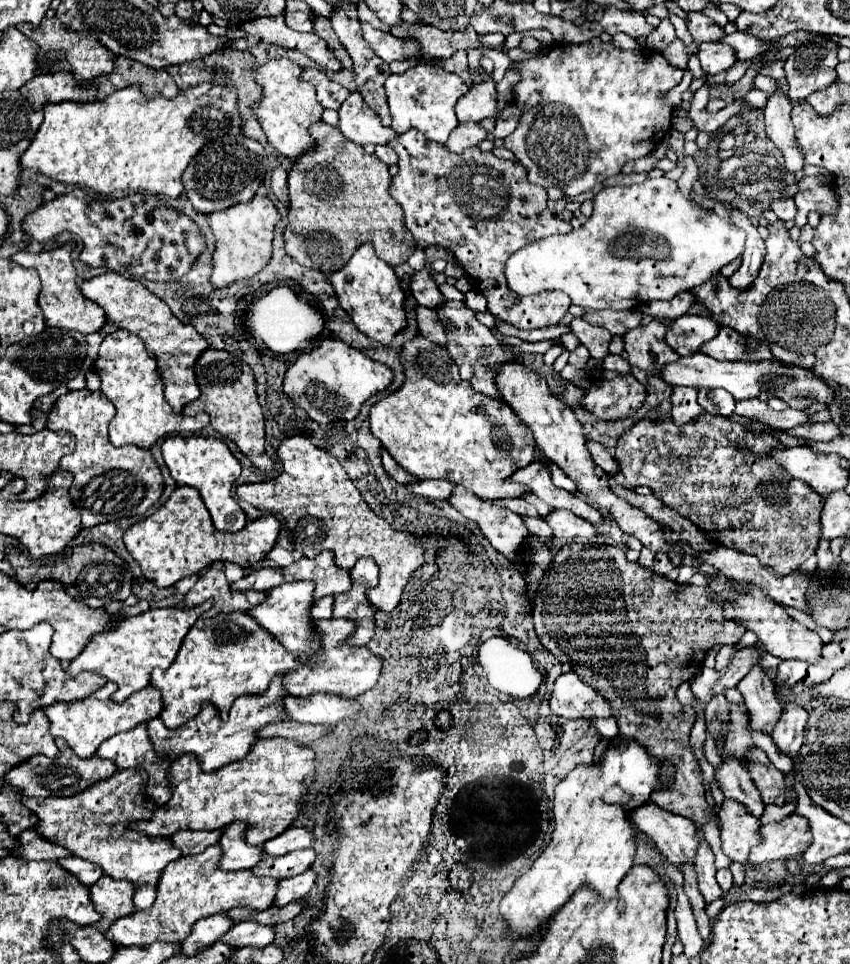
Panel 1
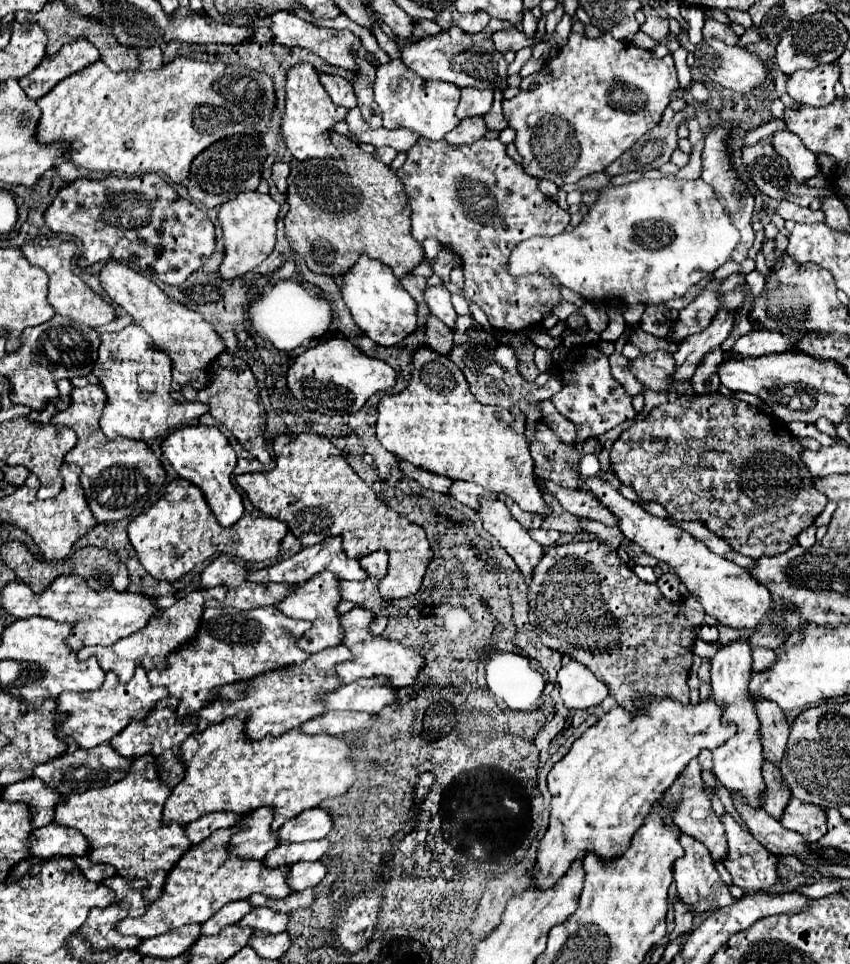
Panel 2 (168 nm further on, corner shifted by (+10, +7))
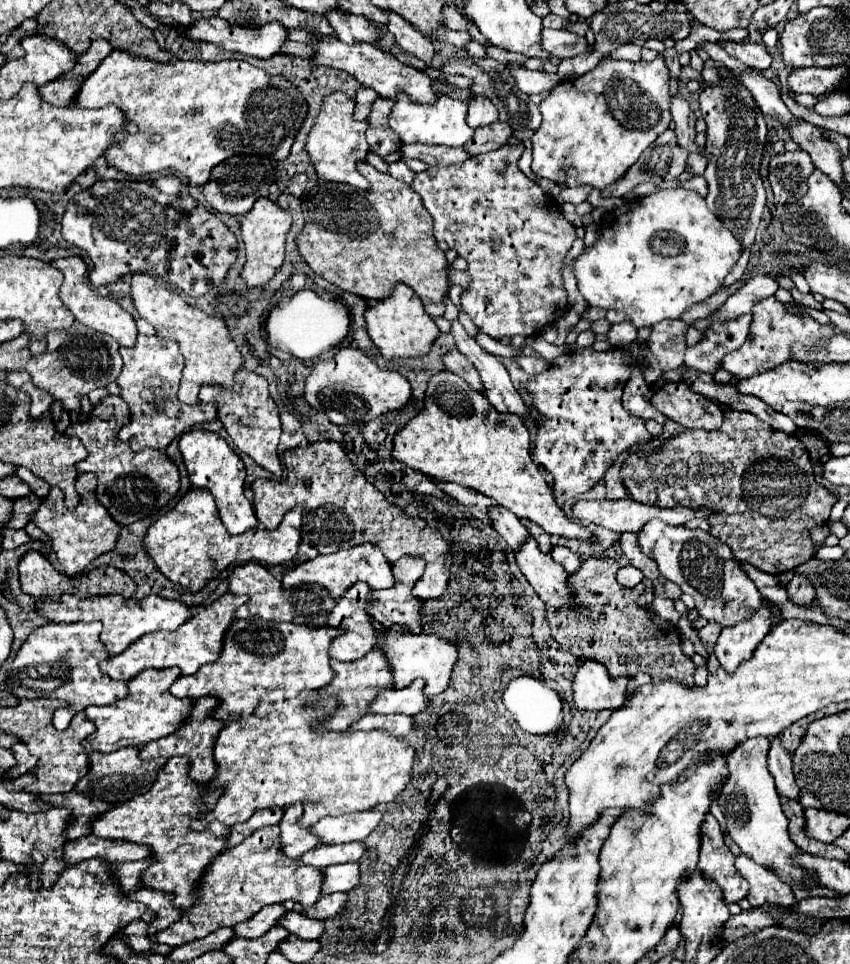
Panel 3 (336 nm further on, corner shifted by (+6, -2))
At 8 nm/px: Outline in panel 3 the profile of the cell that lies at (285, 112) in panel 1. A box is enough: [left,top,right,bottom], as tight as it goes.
[306,91,370,189]

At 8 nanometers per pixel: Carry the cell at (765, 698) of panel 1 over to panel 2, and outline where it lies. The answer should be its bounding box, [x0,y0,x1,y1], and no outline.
[756,700,790,766]

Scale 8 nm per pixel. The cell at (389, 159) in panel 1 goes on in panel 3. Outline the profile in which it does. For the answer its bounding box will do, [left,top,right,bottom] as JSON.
[388,159,414,185]

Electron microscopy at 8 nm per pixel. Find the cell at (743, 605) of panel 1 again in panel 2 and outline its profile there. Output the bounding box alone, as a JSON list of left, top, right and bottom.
[580,476,770,630]

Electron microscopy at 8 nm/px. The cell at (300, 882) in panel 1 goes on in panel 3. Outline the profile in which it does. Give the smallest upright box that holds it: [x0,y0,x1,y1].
[320,863,358,895]

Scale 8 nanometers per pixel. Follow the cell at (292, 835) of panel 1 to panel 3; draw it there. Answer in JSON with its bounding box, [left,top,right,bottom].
[310,809,382,845]

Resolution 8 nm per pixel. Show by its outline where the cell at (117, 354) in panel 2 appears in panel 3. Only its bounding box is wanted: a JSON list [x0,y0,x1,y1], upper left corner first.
[116,335,216,453]

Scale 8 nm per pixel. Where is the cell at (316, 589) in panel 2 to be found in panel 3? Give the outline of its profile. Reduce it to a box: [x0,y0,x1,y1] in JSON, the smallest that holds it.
[326,581,376,661]

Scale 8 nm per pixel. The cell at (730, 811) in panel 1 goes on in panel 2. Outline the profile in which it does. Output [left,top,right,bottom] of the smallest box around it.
[720,814,780,892]

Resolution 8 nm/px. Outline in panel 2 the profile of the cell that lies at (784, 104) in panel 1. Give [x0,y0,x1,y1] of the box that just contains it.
[772,130,820,186]

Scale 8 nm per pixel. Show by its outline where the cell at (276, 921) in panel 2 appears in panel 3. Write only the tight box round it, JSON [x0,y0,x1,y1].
[276,911,324,939]

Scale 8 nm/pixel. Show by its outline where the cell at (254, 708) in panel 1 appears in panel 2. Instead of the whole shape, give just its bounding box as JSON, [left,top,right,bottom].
[196,646,352,740]

